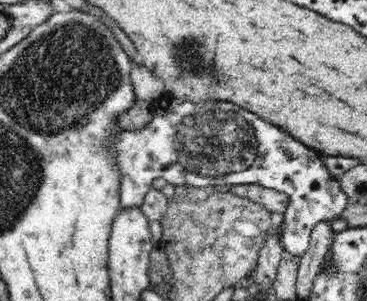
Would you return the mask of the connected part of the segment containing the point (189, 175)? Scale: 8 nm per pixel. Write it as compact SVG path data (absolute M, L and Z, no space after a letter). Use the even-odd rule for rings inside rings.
M166 90L159 99L151 102L151 108L153 112L152 122L148 124L147 128L140 128L140 130L119 129L117 140L113 142L113 146L111 147L111 153L114 153L114 158L118 160L119 168L121 168L120 196L122 208L140 207L145 200L145 194L150 189L153 189L152 183L157 178L166 179L166 182L173 185L175 188L178 188L178 186L204 188L205 186L219 187L221 185L258 184L264 188L272 188L278 192L284 192L289 196L290 203L284 215L283 231L281 232L281 243L289 255L293 255L294 253L301 255L303 252L307 252L314 225L318 222L326 222L326 220L331 222L337 218L341 218L342 212L346 209L349 202L346 193L342 191L339 180L335 180L333 174L331 174L330 170L324 165L324 162L321 160L320 152L306 147L302 142L294 139L290 134L280 130L280 128L273 124L270 124L267 120L260 118L257 114L227 101L208 100L208 102L204 102L204 104L194 104L186 99L181 100L180 98L175 98L175 96L170 95Z

